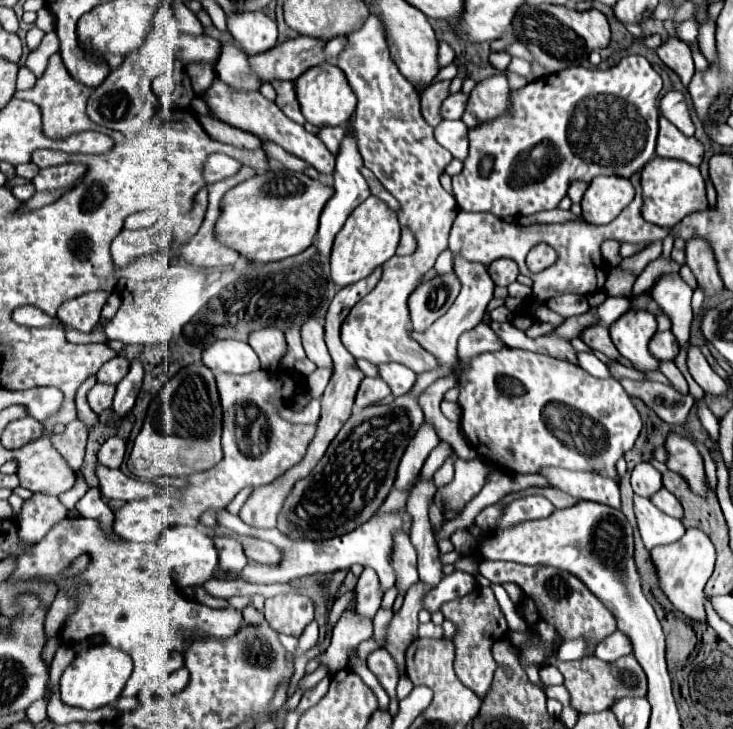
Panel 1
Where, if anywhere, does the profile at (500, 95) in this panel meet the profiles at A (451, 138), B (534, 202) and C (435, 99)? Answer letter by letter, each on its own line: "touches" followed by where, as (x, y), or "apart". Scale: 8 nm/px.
A: touches (464, 123)
B: touches (496, 116)
C: apart

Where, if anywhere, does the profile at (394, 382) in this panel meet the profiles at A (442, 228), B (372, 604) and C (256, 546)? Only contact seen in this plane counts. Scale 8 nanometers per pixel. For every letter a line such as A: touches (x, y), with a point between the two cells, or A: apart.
A: touches (399, 363)
B: apart
C: apart

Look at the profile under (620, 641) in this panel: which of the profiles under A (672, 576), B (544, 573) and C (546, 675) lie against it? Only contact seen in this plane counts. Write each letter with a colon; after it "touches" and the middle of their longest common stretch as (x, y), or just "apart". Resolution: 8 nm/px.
A: apart
B: touches (604, 638)
C: apart

